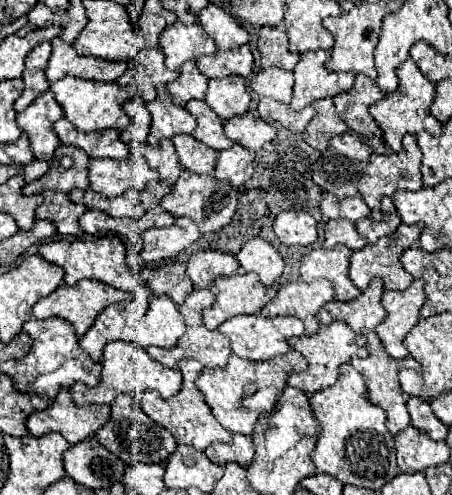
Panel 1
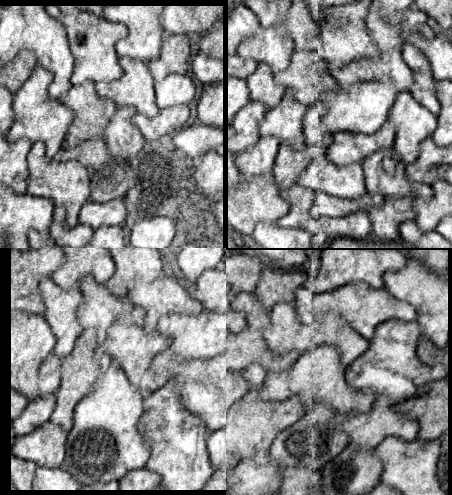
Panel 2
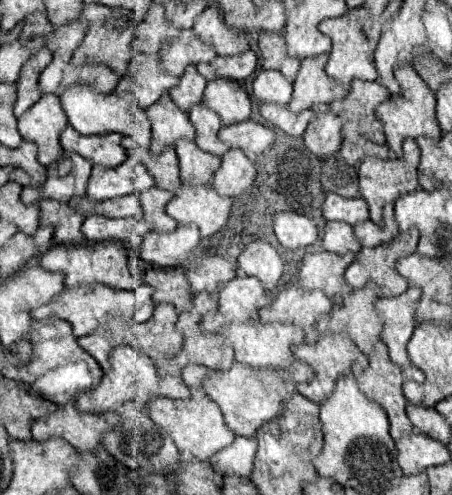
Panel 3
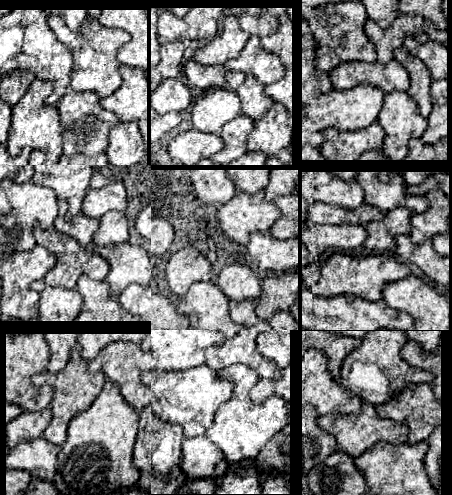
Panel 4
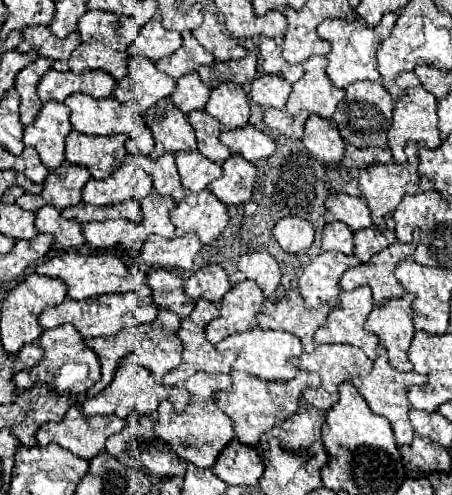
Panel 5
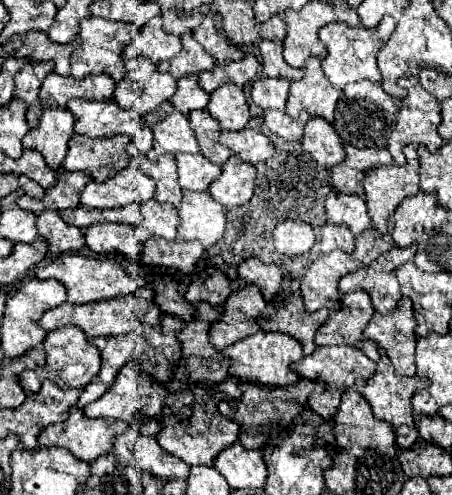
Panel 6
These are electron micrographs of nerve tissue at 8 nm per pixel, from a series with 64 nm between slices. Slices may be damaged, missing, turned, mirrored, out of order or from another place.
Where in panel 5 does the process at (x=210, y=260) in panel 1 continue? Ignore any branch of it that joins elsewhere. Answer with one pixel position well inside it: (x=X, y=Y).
(x=211, y=283)

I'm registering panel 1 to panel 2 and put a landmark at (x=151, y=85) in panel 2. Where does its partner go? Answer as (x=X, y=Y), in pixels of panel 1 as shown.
(x=296, y=80)

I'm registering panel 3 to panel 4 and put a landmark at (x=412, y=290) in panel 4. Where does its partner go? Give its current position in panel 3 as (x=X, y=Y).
(x=35, y=284)

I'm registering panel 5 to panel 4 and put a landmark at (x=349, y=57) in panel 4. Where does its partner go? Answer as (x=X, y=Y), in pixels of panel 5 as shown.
(x=97, y=62)

